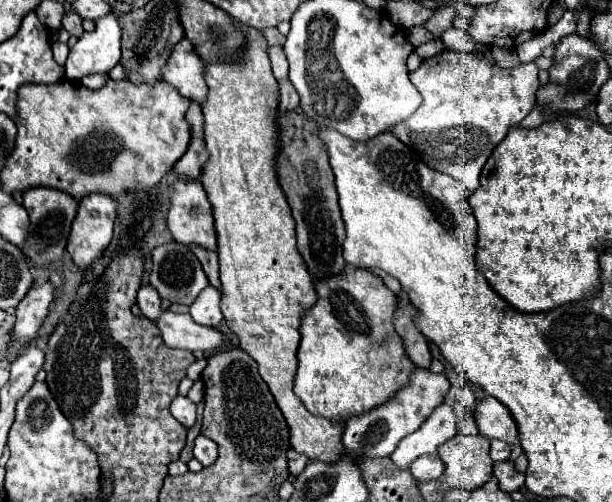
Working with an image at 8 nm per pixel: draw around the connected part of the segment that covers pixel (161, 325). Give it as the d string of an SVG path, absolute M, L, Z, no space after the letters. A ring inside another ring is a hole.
M162 311L156 325L168 347L188 349L188 351L196 351L196 349L208 351L214 347L222 347L226 343L224 335L218 329L202 327L202 325L194 323L194 319L190 315Z

